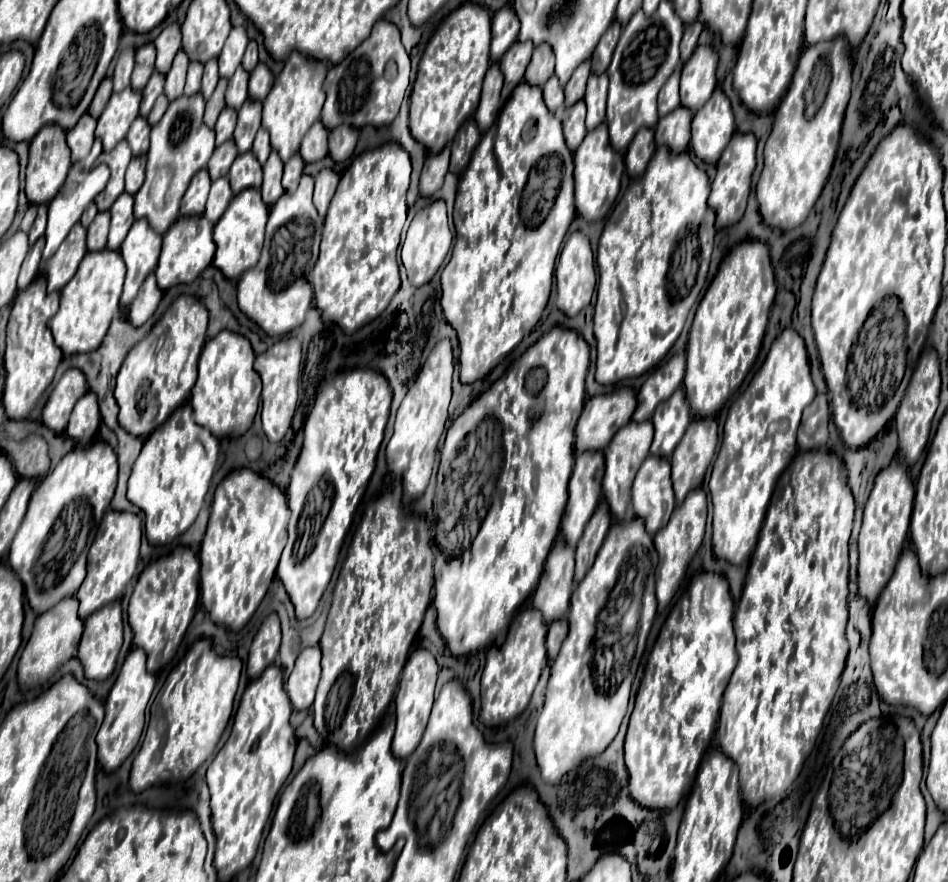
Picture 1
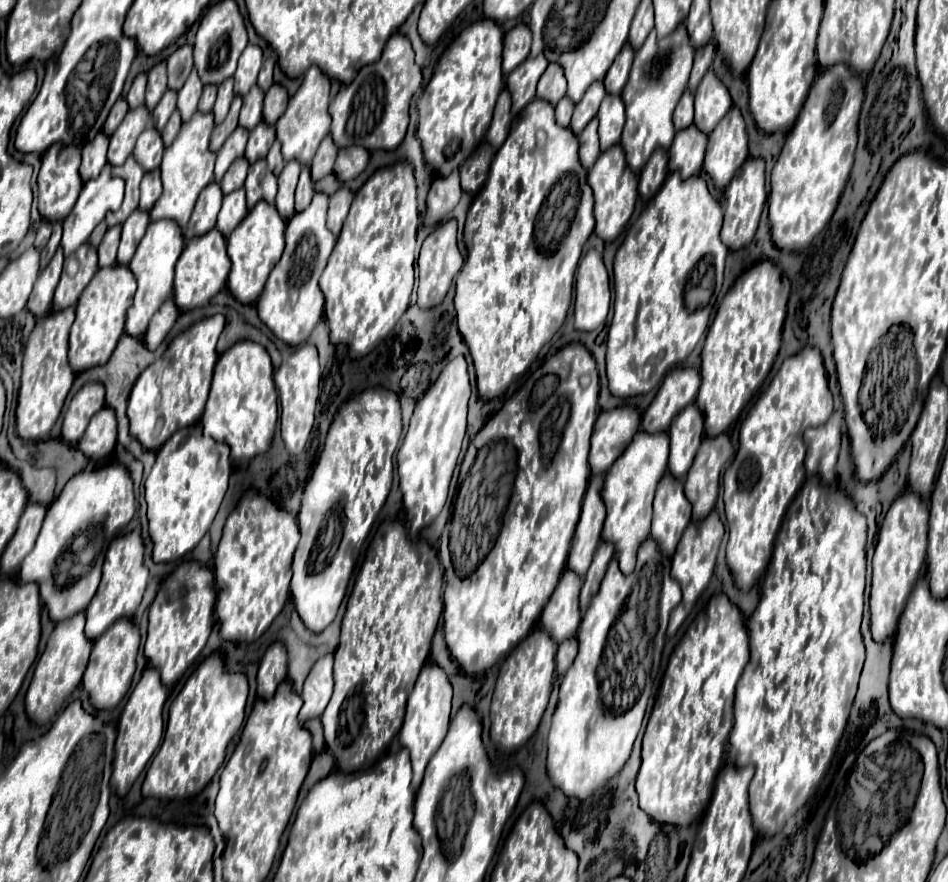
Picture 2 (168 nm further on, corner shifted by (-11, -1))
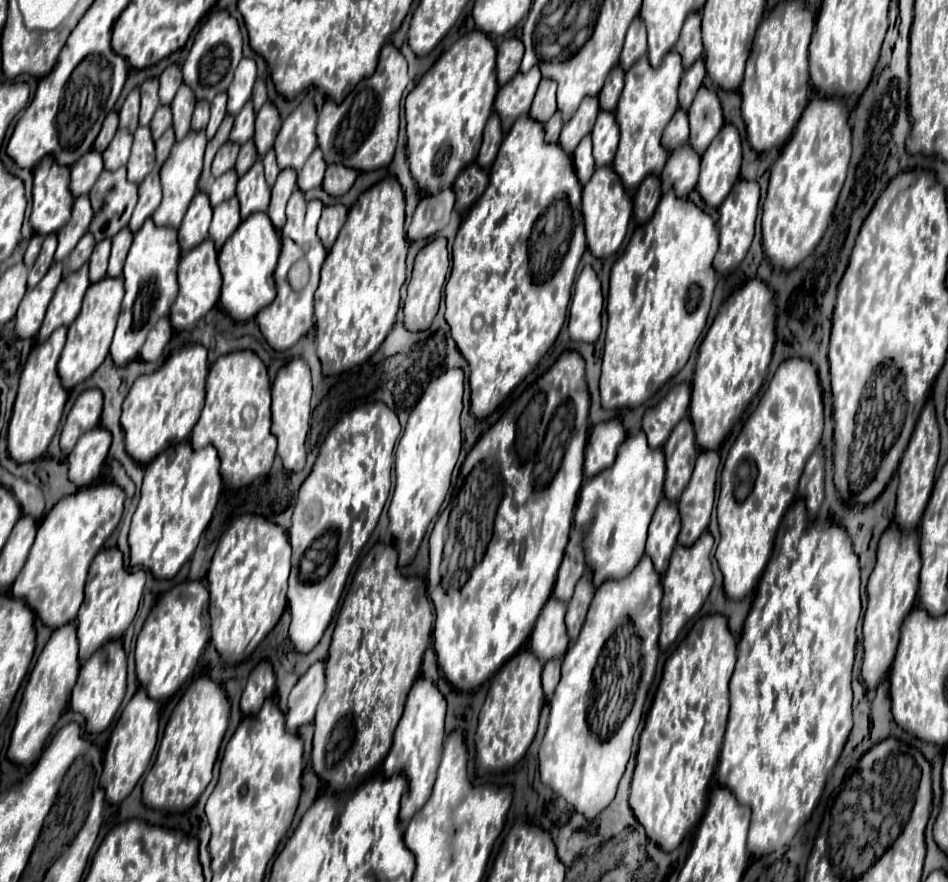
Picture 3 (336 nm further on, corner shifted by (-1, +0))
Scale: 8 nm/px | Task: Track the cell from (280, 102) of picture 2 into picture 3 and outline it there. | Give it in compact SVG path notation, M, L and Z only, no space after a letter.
M267 100L261 106L261 110L257 112L257 118L255 118L255 136L253 136L253 142L255 142L257 152L261 156L273 146L273 140L275 140L275 134L279 132L279 126L281 126L281 116L279 116L275 104Z

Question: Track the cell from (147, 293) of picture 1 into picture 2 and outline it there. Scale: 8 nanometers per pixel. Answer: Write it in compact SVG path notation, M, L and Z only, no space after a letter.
M167 299L161 309L153 315L151 323L149 323L149 329L147 329L147 335L145 335L145 345L155 351L163 339L167 337L167 333L171 331L173 323L177 321L179 317L179 311L177 311L177 305L173 303L173 299Z

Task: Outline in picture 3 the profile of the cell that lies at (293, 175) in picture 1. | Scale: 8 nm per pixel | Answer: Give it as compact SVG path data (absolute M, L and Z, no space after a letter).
M295 190L287 202L287 224L282 228L282 237L296 239L292 232L295 226L303 224L305 218L305 198L301 190Z

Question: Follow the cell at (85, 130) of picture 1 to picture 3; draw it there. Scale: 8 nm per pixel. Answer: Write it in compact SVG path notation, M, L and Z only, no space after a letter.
M89 150L87 154L83 154L71 166L71 186L69 188L71 188L73 196L87 194L91 190L91 186L95 184L95 180L99 178L101 170L103 170L103 160L97 150Z

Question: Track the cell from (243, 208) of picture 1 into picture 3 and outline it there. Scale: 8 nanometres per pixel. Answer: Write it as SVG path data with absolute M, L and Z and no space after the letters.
M255 212L247 220L243 220L239 228L223 244L219 252L219 268L223 276L219 302L233 320L237 322L251 320L261 308L273 302L275 298L273 270L279 258L279 250L281 250L281 240L275 234L275 226L271 224L265 212Z

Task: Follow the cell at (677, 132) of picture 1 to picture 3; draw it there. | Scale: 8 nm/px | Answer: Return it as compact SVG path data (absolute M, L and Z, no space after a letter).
M689 144L677 146L669 154L667 164L661 172L663 192L673 188L679 196L687 196L697 184L699 162L701 162L701 156Z

